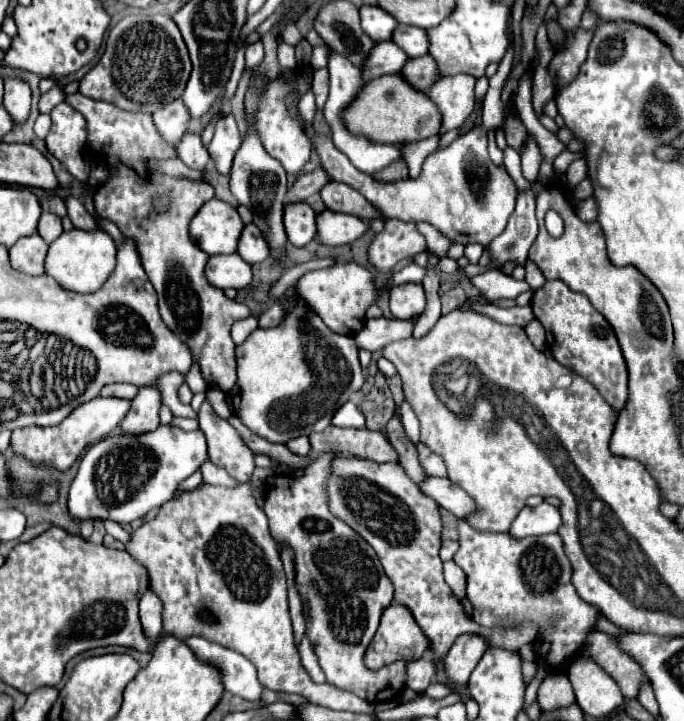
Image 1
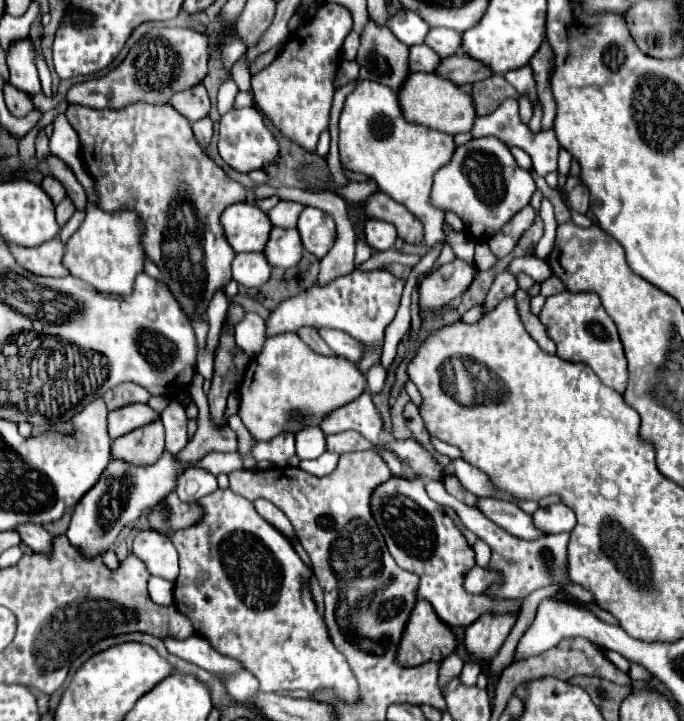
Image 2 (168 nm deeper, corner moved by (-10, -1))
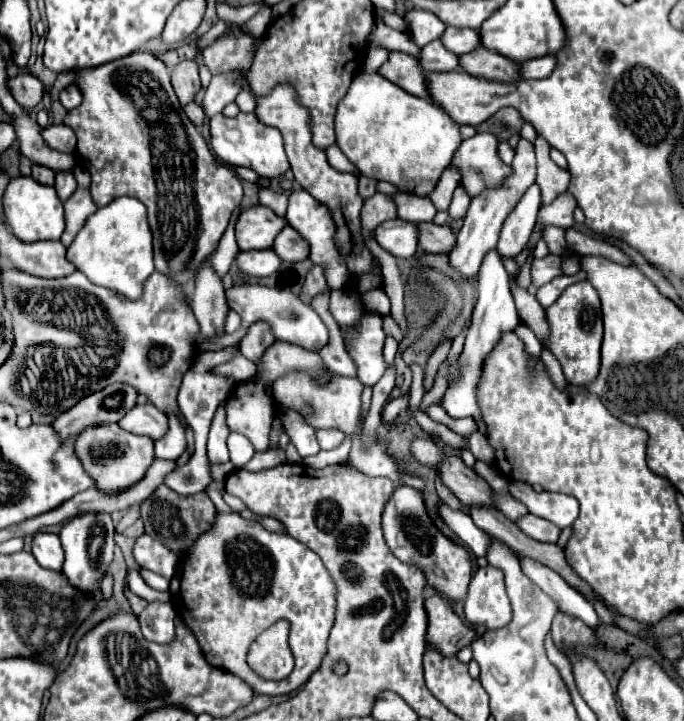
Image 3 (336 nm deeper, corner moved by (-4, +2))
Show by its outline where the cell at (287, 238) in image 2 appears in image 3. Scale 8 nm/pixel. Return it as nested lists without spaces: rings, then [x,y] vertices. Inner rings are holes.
[[[283,228],[279,236],[275,238],[273,250],[277,256],[281,256],[283,262],[301,262],[309,256],[309,246],[305,240],[301,240],[301,234],[297,234],[293,228]]]

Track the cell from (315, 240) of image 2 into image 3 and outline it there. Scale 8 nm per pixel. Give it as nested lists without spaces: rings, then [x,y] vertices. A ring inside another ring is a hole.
[[[293,190],[289,194],[289,208],[287,208],[287,224],[293,226],[309,244],[309,258],[315,266],[321,266],[323,272],[325,272],[325,278],[327,278],[327,284],[331,290],[341,290],[345,288],[347,280],[349,280],[349,270],[347,270],[347,264],[345,264],[345,256],[339,252],[337,244],[335,244],[335,220],[329,212],[329,208],[319,202],[319,200],[313,200],[313,196],[309,196],[309,192],[305,190]]]

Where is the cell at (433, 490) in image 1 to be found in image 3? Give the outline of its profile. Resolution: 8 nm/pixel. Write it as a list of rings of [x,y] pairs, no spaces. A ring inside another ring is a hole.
[[[533,514],[521,516],[515,524],[519,526],[521,532],[525,532],[529,538],[533,538],[537,542],[557,542],[559,532],[561,532],[555,524],[549,524],[547,520],[537,518]]]

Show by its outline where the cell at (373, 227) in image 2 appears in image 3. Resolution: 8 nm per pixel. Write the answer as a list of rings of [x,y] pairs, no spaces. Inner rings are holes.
[[[401,218],[387,220],[375,228],[375,240],[381,248],[391,252],[395,258],[409,258],[417,252],[417,224]]]

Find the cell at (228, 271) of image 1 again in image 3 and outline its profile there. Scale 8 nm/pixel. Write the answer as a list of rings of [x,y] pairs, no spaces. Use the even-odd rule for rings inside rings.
[[[269,248],[269,250],[249,250],[249,252],[239,252],[237,258],[237,268],[241,274],[245,276],[253,276],[253,278],[263,278],[263,276],[271,276],[281,260],[277,258],[277,254]]]

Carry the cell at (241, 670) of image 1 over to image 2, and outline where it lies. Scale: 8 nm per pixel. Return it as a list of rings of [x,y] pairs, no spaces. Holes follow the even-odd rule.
[[[193,635],[189,639],[183,639],[183,641],[177,641],[177,639],[163,639],[167,651],[171,655],[177,655],[179,659],[185,659],[185,661],[191,661],[203,669],[207,669],[209,673],[213,675],[219,675],[219,673],[237,673],[237,671],[243,671],[245,667],[231,659],[231,657],[225,657],[221,653],[217,653],[209,641],[201,635]]]

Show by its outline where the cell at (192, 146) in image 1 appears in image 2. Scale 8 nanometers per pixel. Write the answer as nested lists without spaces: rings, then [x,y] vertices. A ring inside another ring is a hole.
[[[203,117],[203,119],[195,121],[193,123],[193,133],[195,133],[199,145],[205,147],[211,141],[211,135],[213,135],[213,123],[211,123],[211,119],[209,117]]]

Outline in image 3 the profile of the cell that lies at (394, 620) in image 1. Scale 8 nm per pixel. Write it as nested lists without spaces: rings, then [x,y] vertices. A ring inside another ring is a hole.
[[[439,594],[427,596],[425,598],[425,612],[429,616],[429,624],[427,624],[427,646],[431,644],[439,654],[443,656],[455,656],[463,646],[469,646],[475,640],[475,630],[469,628],[469,624],[465,624],[451,608],[451,604],[441,598]]]

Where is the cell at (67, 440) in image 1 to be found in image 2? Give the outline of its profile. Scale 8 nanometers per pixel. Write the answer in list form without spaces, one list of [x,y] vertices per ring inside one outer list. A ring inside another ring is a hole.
[[[143,403],[125,405],[109,413],[109,435],[111,439],[117,439],[137,427],[153,423],[155,419],[159,419],[159,413],[153,411],[149,405],[143,405]]]

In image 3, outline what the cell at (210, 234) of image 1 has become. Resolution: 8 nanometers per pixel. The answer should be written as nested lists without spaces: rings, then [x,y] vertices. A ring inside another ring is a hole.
[[[261,204],[245,208],[235,220],[235,238],[239,250],[271,248],[275,236],[285,224],[285,218],[275,216],[269,208]]]

